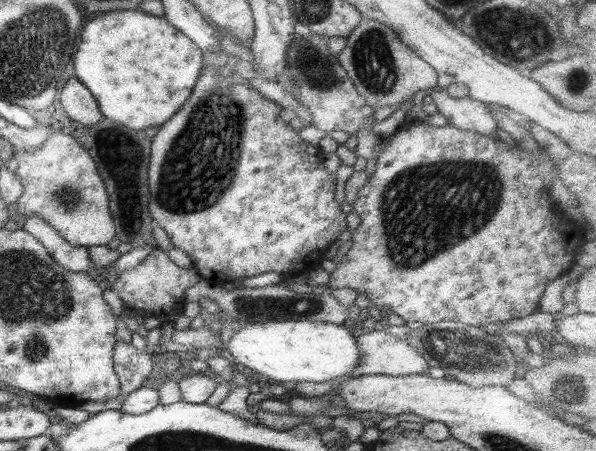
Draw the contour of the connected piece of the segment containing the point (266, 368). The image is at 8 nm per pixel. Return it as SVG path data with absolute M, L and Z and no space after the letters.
M265 320L237 328L224 344L225 354L238 367L246 367L287 386L298 382L322 383L344 378L360 362L360 351L349 326L309 320Z

